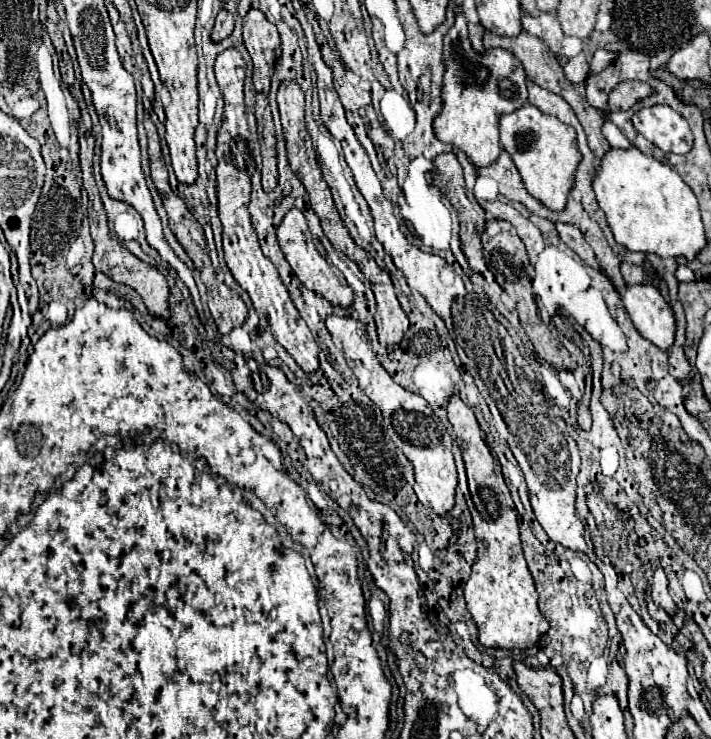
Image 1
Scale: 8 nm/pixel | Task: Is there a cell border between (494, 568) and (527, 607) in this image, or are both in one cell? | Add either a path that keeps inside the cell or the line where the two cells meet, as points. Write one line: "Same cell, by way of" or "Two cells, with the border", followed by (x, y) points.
Same cell, by way of (515, 607)

